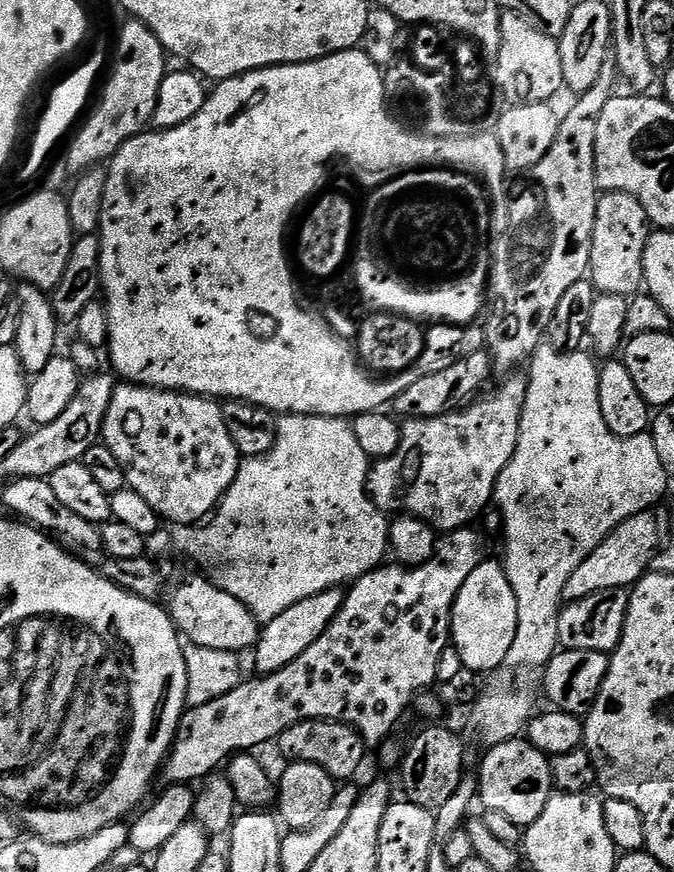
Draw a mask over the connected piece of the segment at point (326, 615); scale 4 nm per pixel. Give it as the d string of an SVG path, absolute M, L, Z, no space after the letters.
M343 587L324 590L322 594L314 594L314 598L304 598L302 602L294 602L290 610L282 610L278 618L267 621L260 629L260 637L254 649L256 655L257 673L269 676L294 662L298 654L306 654L318 638L330 626L332 619L340 612L340 607L344 604L346 592Z

